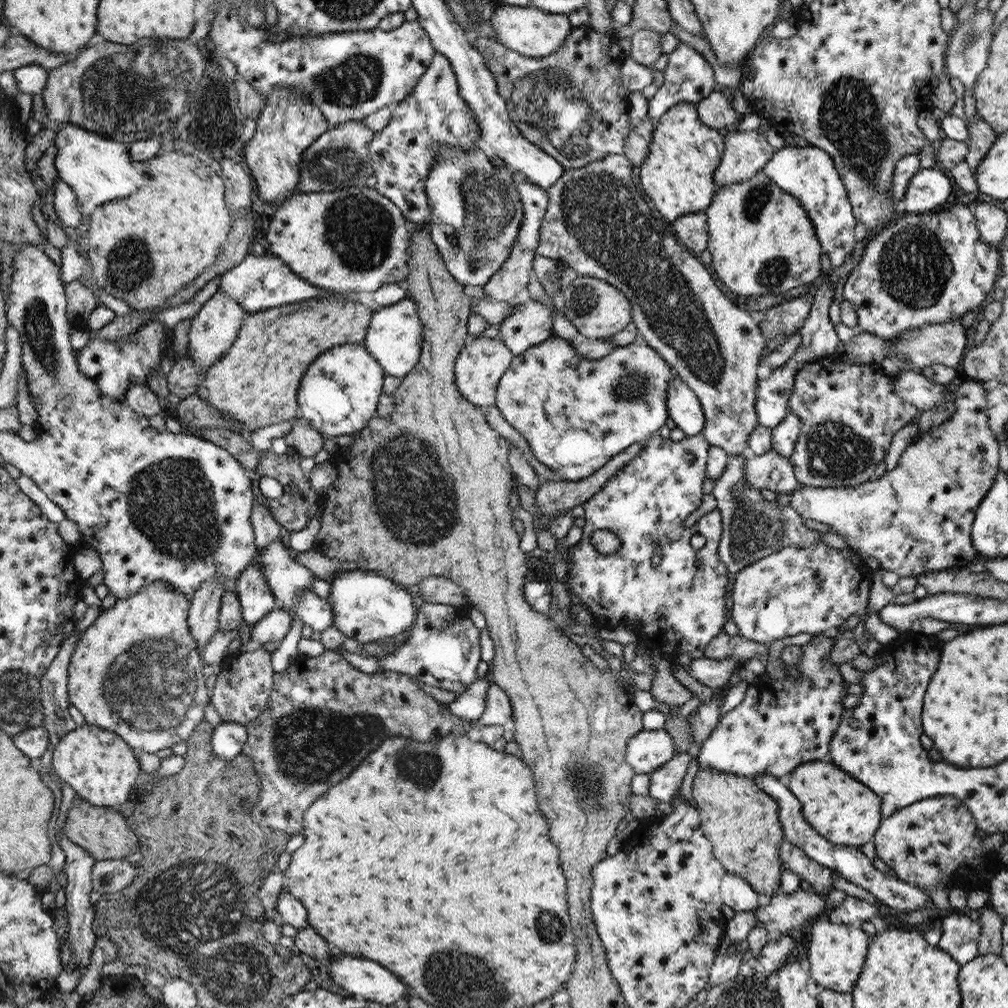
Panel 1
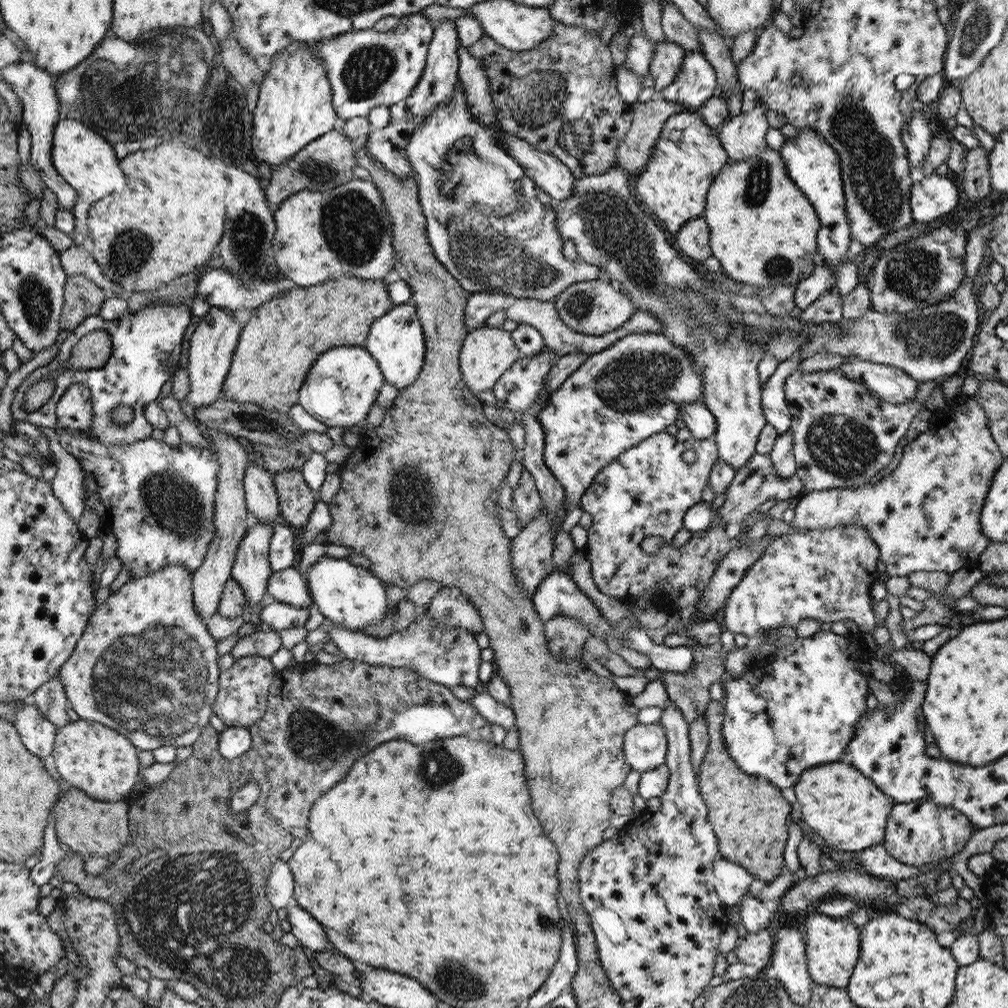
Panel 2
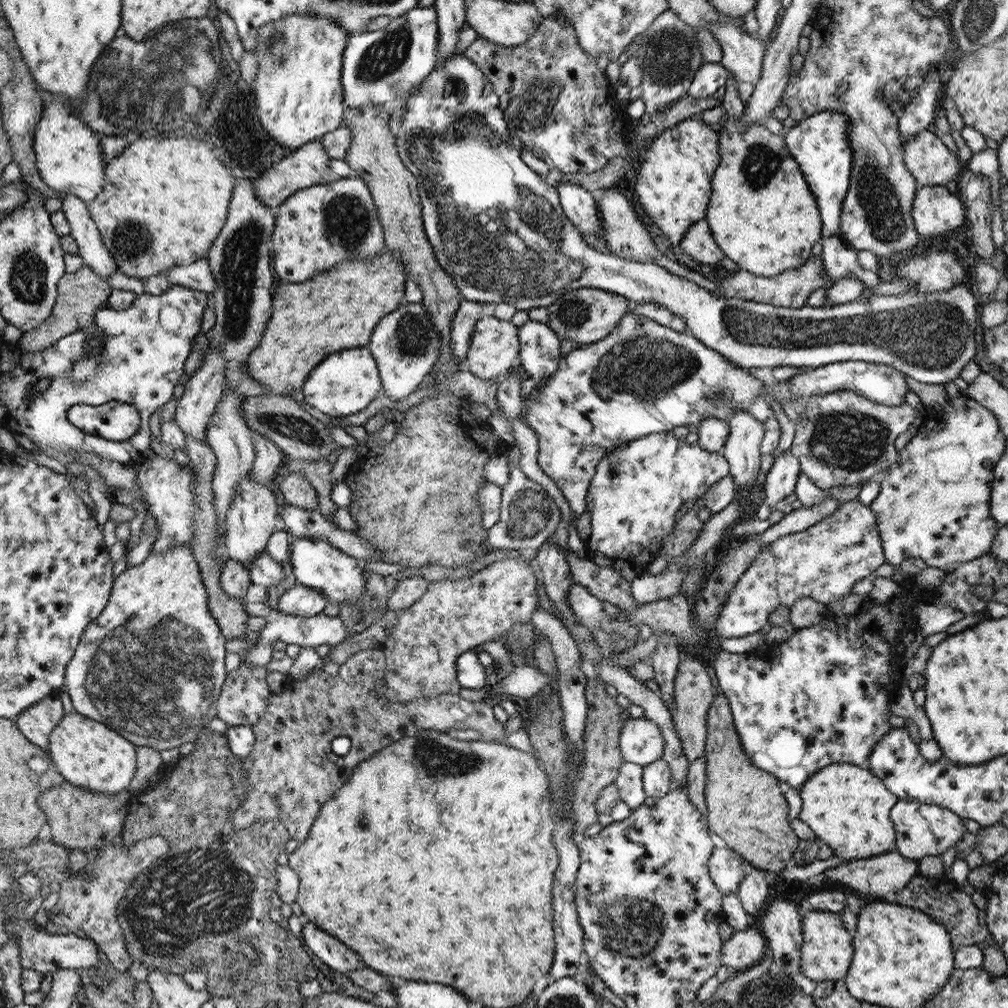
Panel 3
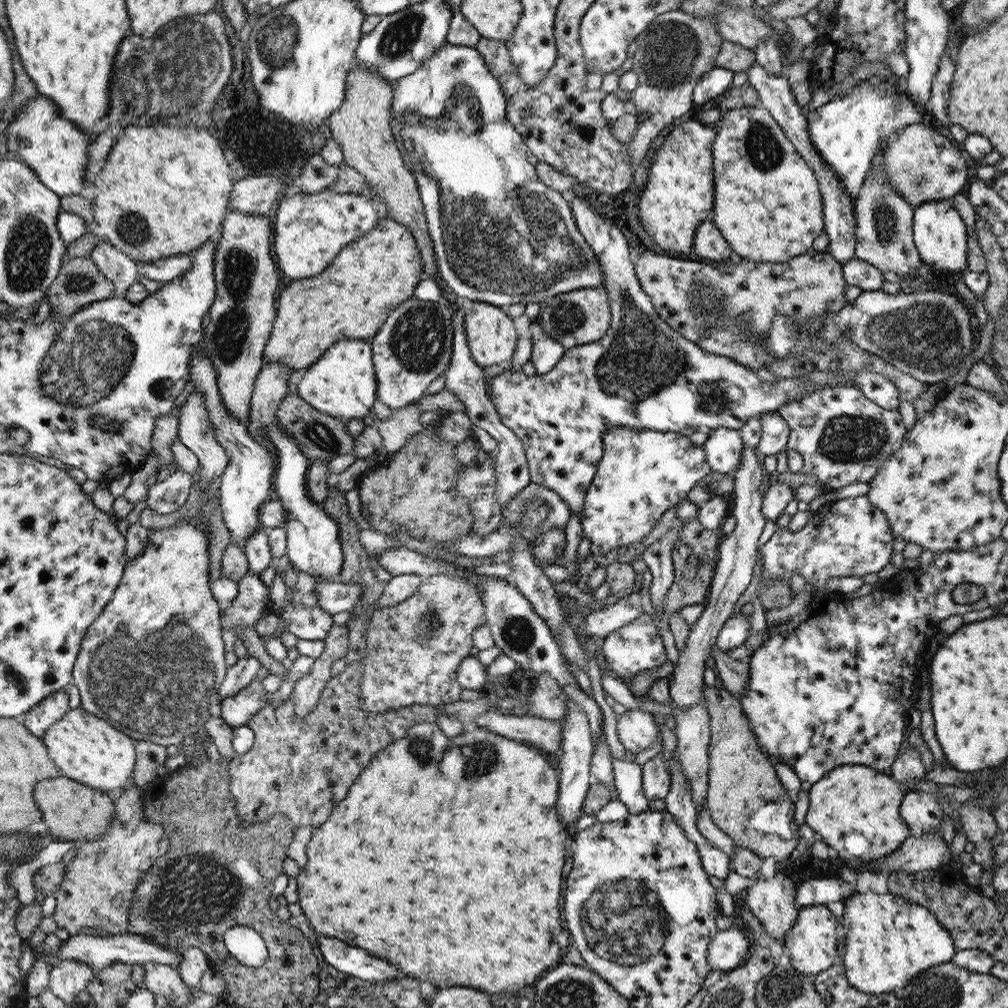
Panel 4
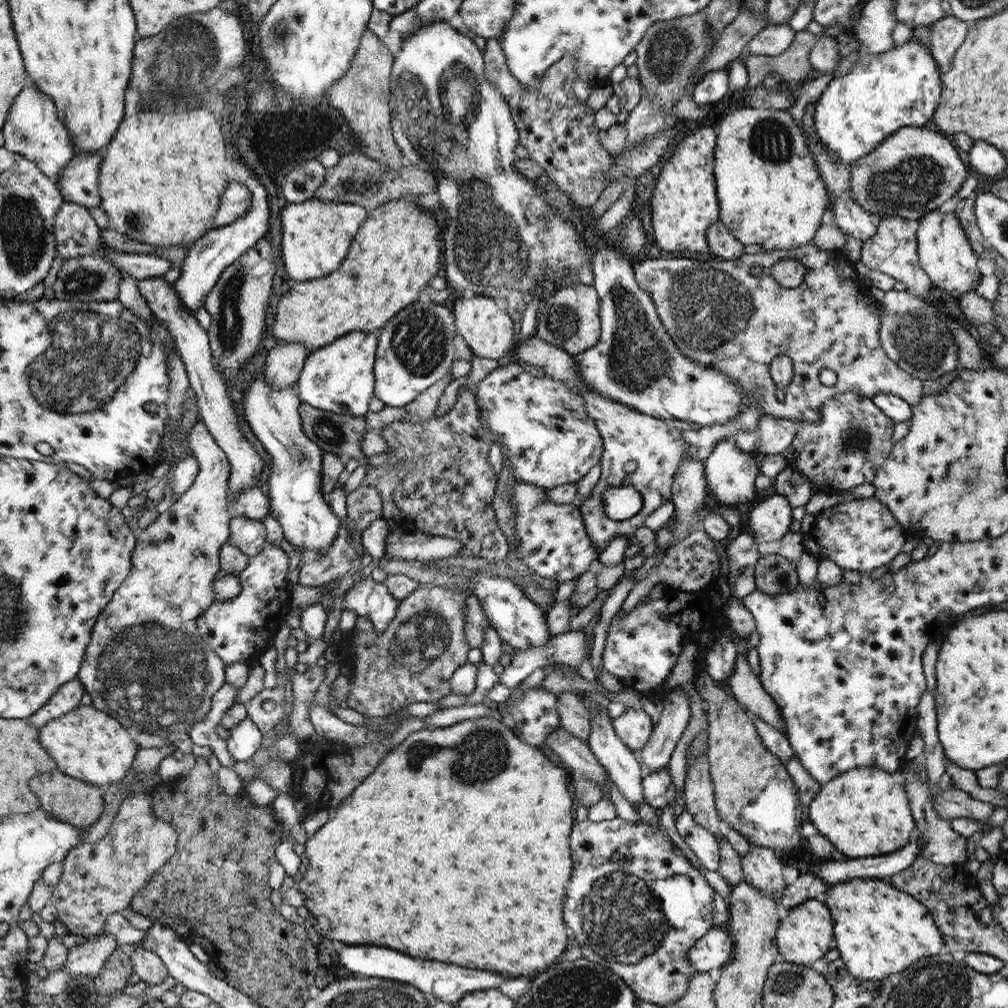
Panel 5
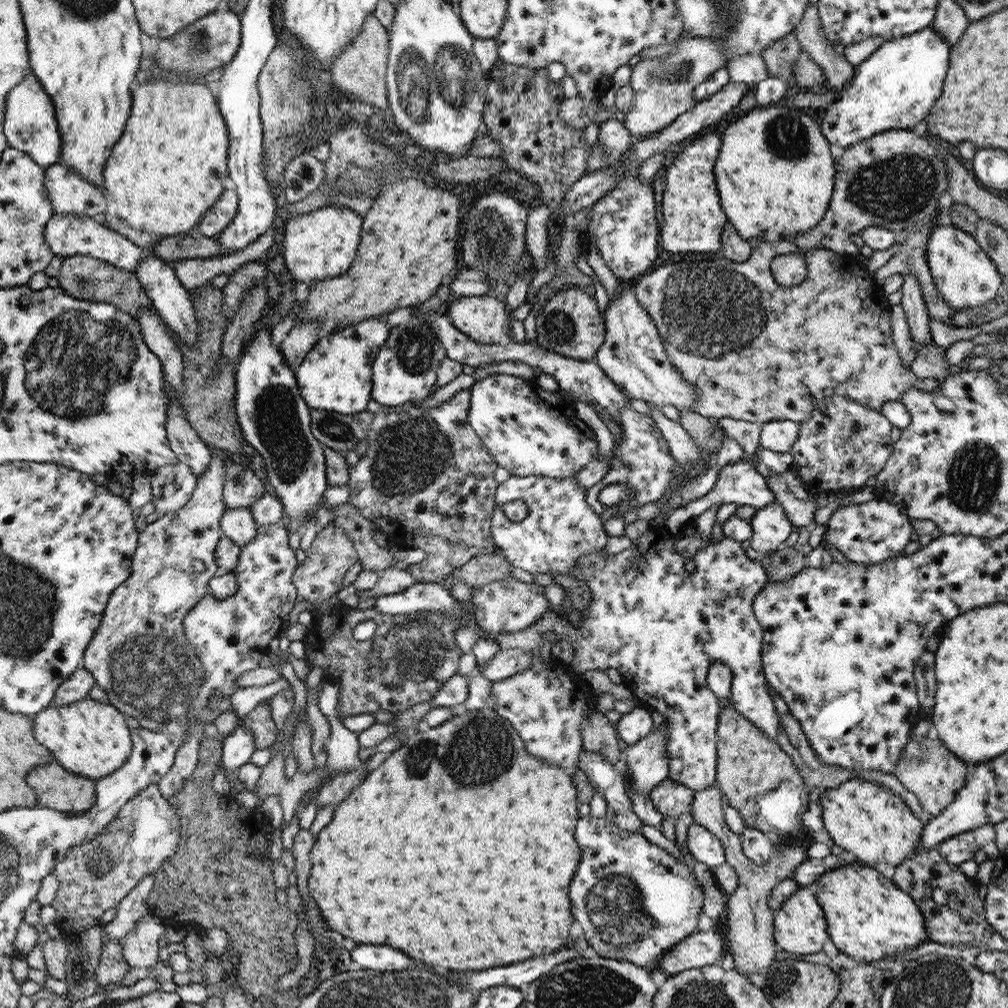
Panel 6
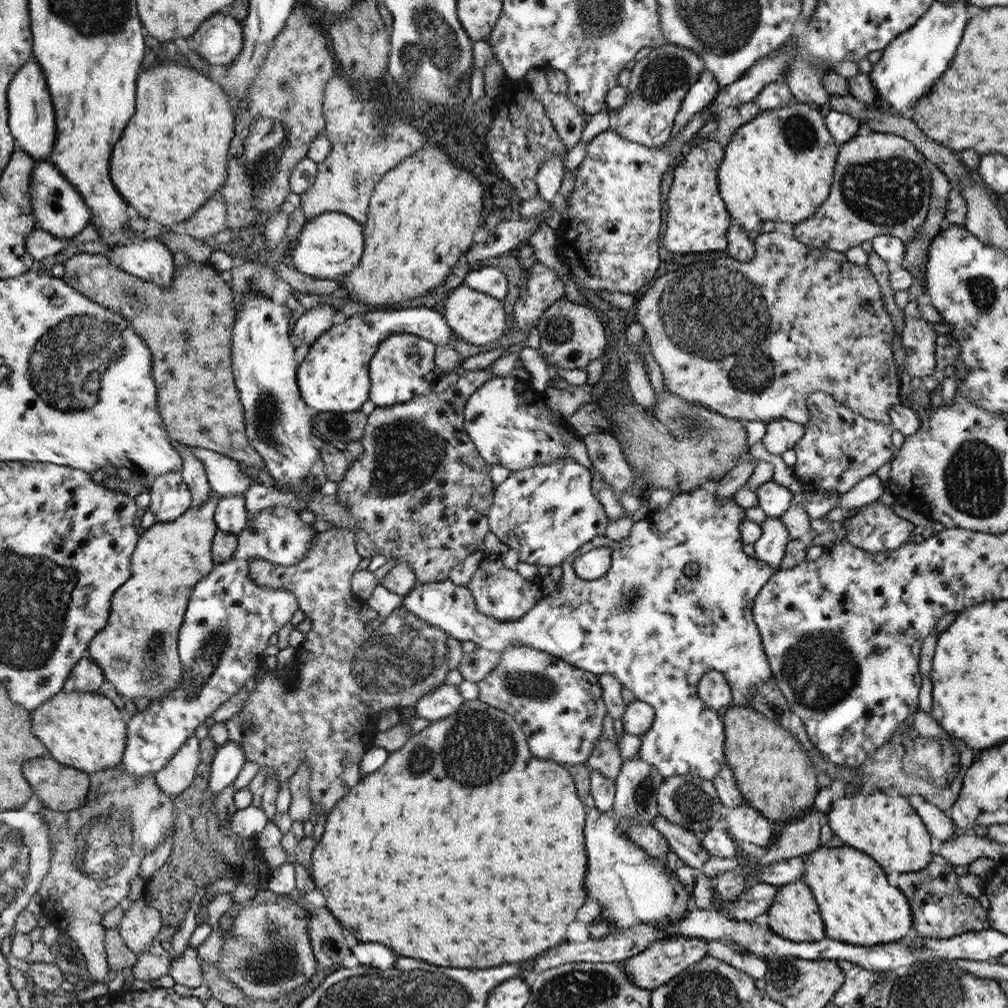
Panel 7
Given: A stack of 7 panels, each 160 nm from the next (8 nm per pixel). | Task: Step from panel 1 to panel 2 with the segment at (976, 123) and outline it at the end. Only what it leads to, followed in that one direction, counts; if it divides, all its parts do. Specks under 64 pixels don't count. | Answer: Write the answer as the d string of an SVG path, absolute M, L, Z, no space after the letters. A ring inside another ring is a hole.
M980 146L967 151L965 171L961 175L962 188L970 202L987 199L991 188L990 157L986 149Z

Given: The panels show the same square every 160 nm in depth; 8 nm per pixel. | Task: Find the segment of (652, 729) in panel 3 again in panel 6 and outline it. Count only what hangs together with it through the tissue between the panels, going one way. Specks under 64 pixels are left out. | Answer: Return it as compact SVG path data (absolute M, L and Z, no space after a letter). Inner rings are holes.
M637 706L613 724L624 747L636 744L652 732L654 722L651 713L652 711L648 708Z

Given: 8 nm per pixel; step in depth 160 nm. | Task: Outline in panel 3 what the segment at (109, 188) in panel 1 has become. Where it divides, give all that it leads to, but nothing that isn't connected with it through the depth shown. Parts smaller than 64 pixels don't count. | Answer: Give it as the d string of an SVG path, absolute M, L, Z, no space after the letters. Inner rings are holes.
M47 103L34 133L33 146L42 180L58 194L73 194L84 203L92 203L101 194L106 181L107 164L100 149L101 137L62 105Z

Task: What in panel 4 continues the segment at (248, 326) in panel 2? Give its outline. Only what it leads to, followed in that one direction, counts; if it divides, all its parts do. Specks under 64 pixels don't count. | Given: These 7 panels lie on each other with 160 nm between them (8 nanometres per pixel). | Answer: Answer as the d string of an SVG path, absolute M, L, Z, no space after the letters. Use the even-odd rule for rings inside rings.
M384 218L378 220L376 229L366 237L358 239L352 246L346 246L334 257L333 264L321 274L306 280L292 281L281 291L278 298L277 322L273 326L273 336L265 347L265 362L281 362L294 371L306 370L320 356L339 341L358 339L371 342L380 332L385 320L401 302L412 299L414 289L424 276L425 264L418 251L417 240L402 222Z

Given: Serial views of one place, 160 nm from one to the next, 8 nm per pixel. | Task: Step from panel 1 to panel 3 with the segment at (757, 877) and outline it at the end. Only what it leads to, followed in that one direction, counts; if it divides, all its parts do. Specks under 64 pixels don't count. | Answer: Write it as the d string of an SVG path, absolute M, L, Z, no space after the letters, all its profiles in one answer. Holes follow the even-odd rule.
M717 696L707 713L705 758L704 805L708 810L708 830L741 855L747 866L779 874L790 860L790 850L794 854L798 846L797 834L788 824L788 804L780 792L779 780L754 766L750 756L746 755L734 723L733 710L724 696Z

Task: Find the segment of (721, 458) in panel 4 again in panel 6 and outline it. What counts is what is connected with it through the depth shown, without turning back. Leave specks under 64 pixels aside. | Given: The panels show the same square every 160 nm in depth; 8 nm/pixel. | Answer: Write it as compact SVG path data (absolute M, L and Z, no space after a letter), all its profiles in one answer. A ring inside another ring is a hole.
M740 459L736 463L726 464L718 474L718 480L705 496L694 499L684 506L678 507L671 511L668 520L666 521L665 528L669 529L672 533L681 533L682 529L689 523L693 522L704 514L708 509L713 508L715 504L736 503L739 506L753 506L756 509L764 508L776 502L773 491L769 489L767 482L767 472L749 460Z

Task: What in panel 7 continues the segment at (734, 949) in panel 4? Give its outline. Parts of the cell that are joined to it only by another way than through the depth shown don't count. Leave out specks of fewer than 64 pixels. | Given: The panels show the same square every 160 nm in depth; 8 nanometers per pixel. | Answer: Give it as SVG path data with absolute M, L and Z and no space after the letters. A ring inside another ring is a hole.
M668 935L660 940L655 940L642 952L622 962L627 975L639 986L648 990L654 990L659 986L672 981L678 974L684 973L689 966L701 962L708 956L708 943L698 937L685 937L680 935Z

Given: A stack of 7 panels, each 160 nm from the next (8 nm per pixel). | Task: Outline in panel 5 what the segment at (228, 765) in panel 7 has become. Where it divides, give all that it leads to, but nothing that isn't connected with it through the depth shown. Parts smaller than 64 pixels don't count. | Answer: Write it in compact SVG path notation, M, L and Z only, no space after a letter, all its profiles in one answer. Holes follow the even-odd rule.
M246 718L230 730L230 736L226 740L227 750L235 762L243 765L254 758L254 754L261 748L262 740L260 729L250 718Z

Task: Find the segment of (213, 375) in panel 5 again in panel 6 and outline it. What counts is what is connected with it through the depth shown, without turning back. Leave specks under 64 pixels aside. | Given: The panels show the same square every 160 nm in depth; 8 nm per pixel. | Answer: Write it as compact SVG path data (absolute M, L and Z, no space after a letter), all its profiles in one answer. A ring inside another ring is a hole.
M148 253L147 256L138 263L138 269L134 272L137 279L140 280L141 286L144 287L145 293L148 294L153 308L163 318L163 322L174 330L178 339L192 347L198 341L199 322L196 317L195 306L193 305L190 292L182 286L174 273L173 264L168 264L162 259L158 259L156 254Z

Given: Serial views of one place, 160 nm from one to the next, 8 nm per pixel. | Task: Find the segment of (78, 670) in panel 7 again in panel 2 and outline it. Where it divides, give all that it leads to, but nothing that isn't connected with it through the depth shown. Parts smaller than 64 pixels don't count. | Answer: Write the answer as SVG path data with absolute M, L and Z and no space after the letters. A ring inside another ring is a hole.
M28 700L14 716L13 726L20 732L22 743L40 759L52 755L57 728L46 719L33 701Z

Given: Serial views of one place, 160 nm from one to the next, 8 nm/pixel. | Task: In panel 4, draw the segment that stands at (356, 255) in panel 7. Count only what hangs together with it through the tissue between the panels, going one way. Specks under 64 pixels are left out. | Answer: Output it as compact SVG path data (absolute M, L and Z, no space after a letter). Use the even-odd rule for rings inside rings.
M328 187L319 193L288 193L280 202L280 208L276 212L276 238L274 238L274 252L280 260L282 275L294 280L310 278L324 273L333 264L337 256L346 246L356 243L358 239L366 237L370 231L376 229L378 216L374 206L375 202L368 195L341 193Z

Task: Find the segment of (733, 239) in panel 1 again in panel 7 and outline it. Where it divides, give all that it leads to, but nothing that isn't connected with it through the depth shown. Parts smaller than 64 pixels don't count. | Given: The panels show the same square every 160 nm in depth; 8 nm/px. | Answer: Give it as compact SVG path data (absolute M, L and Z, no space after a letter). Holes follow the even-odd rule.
M796 102L762 111L752 121L742 125L725 146L725 158L717 170L721 198L733 221L738 222L748 234L754 235L764 226L777 227L781 222L798 224L810 219L829 198L838 145L826 130L820 112L806 103Z

